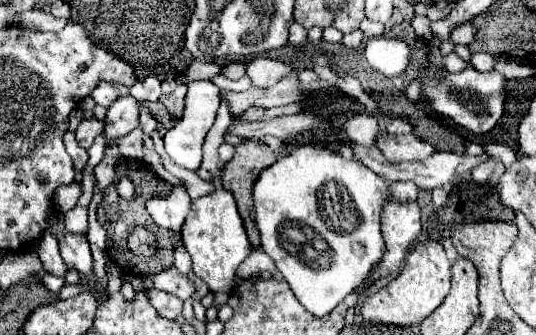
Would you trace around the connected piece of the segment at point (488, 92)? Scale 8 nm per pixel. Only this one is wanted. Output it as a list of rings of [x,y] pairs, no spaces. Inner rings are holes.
[[[466,69],[462,73],[448,73],[444,83],[434,85],[430,83],[424,89],[424,97],[432,103],[432,109],[440,115],[450,117],[456,125],[462,125],[464,129],[484,135],[488,133],[504,111],[504,77],[496,71],[490,73],[478,73],[474,69]]]

